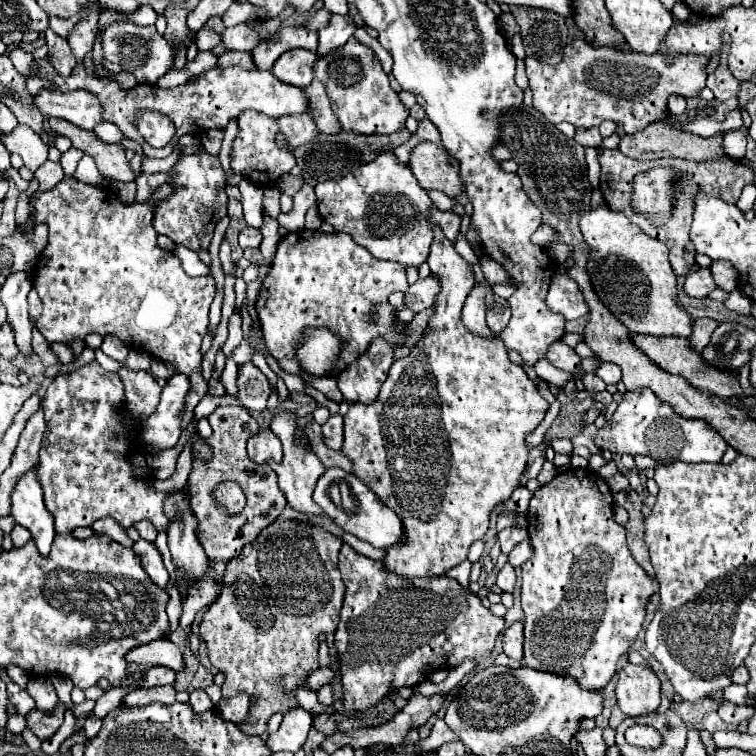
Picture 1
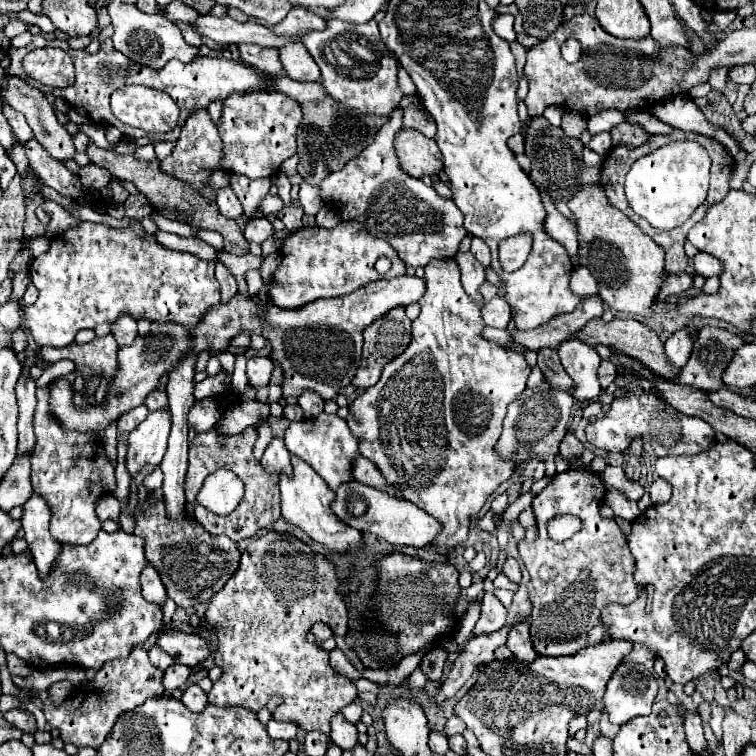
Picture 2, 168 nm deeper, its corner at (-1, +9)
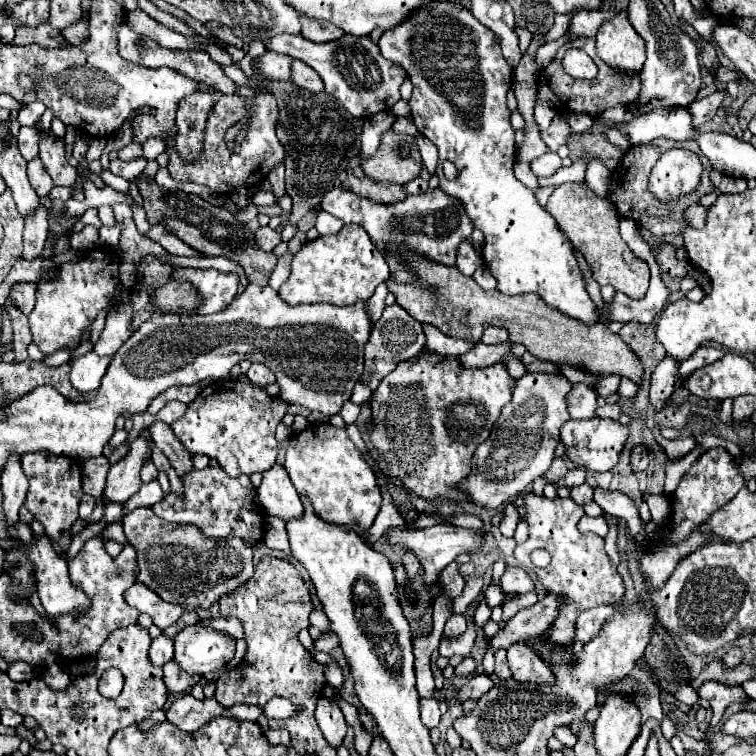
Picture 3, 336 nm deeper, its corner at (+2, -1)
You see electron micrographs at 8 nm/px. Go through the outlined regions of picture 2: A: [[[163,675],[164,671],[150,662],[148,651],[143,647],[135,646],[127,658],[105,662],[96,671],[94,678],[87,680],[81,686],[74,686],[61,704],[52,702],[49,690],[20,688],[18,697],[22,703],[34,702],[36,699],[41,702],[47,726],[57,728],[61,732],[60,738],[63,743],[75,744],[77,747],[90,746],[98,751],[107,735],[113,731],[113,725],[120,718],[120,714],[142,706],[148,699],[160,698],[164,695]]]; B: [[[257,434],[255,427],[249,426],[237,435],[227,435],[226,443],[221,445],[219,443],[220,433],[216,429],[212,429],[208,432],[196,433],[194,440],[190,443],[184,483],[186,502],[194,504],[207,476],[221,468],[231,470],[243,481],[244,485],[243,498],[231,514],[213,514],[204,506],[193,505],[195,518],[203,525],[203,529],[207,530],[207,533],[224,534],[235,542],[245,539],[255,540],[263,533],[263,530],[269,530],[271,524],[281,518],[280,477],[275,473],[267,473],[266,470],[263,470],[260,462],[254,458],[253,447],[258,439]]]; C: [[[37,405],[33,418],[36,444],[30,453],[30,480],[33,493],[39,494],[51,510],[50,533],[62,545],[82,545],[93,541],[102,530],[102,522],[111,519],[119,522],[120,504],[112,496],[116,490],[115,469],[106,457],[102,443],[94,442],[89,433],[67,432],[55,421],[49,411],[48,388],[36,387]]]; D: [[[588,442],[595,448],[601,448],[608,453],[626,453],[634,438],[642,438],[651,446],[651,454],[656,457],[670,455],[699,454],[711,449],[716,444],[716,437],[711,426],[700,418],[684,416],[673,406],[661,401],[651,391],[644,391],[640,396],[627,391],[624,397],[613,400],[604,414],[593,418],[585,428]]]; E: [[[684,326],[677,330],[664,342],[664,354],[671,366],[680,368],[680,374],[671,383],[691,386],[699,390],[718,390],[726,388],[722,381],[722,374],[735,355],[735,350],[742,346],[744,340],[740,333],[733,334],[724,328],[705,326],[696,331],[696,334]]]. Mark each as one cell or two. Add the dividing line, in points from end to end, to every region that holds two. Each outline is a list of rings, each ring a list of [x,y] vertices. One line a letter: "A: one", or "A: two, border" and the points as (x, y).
A: one
B: one
C: two, border (111, 494), (105, 493), (94, 504), (95, 515), (101, 522)
D: one
E: two, border (696, 334), (690, 356), (681, 368)

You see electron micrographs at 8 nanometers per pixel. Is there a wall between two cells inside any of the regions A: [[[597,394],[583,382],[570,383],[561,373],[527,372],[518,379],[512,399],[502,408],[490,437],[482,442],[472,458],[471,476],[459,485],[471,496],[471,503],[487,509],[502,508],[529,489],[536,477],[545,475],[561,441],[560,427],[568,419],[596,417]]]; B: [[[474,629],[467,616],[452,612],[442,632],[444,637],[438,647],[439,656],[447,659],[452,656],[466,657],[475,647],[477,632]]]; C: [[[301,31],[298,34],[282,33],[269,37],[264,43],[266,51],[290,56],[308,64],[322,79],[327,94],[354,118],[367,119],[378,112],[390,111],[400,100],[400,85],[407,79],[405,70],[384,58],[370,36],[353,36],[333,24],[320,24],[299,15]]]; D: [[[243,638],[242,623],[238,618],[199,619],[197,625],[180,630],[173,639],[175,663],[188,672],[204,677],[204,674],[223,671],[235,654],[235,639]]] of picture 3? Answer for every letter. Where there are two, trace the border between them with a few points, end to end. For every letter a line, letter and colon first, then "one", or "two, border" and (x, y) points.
A: two, border (572, 383), (565, 395), (567, 414), (570, 418)
B: two, border (470, 621), (463, 632), (448, 639), (444, 637)
C: two, border (345, 33), (335, 39), (323, 42), (311, 41), (299, 34)
D: two, border (197, 625), (209, 626), (230, 635), (234, 639)

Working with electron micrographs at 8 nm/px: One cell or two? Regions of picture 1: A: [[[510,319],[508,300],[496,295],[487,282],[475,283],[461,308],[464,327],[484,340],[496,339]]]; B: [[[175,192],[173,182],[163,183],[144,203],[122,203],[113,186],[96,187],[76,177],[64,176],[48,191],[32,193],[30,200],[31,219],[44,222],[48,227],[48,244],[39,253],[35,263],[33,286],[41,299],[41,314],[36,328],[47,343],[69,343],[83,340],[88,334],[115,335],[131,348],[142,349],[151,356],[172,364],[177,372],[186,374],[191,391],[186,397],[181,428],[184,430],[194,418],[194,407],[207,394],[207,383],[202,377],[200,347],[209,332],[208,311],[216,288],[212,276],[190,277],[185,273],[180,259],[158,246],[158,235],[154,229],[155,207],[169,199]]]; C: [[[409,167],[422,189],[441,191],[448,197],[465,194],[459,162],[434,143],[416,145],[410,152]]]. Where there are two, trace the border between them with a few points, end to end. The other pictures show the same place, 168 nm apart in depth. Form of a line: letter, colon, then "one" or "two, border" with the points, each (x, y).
A: two, border (490, 289), (483, 299), (485, 322), (497, 335)
B: one
C: one

